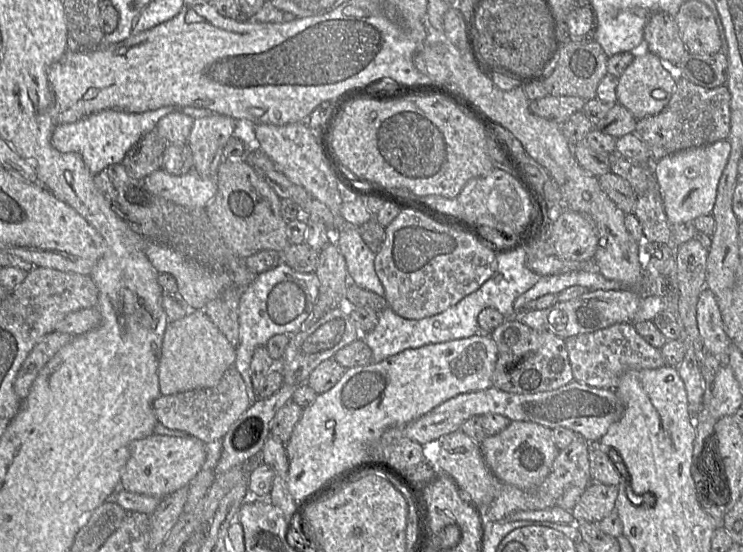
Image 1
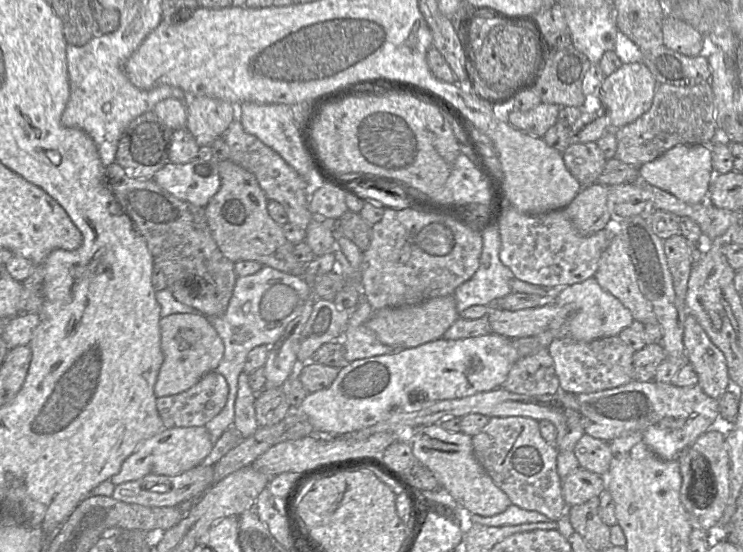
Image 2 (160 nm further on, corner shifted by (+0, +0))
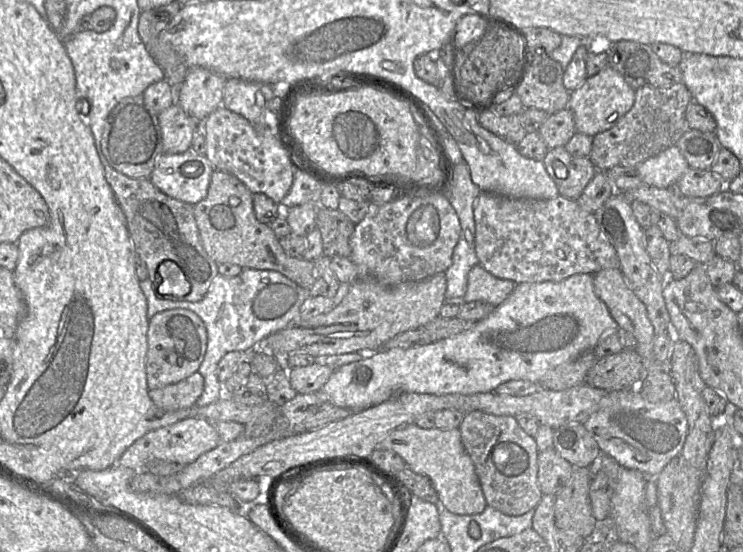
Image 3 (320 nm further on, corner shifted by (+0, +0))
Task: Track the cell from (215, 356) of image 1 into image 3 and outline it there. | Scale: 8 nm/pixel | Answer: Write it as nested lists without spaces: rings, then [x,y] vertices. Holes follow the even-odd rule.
[[[174,309],[157,313],[150,319],[147,341],[146,375],[151,390],[178,383],[198,372],[206,354],[208,335],[198,315],[189,310]]]

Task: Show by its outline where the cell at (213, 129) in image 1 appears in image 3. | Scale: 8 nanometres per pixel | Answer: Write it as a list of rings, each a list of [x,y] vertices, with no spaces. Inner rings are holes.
[[[189,67],[178,104],[194,120],[203,122],[222,105],[226,79],[204,67]]]

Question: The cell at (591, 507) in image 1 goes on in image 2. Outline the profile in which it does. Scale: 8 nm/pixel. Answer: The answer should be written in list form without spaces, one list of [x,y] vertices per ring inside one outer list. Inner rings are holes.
[[[579,467],[561,480],[562,496],[568,507],[580,505],[606,490],[605,481],[598,474]]]

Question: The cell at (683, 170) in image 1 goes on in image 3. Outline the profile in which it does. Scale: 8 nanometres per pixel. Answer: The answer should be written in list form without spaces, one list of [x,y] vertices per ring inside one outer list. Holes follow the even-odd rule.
[[[674,145],[645,160],[636,168],[646,186],[675,188],[677,181],[689,168],[689,165],[680,150]]]

